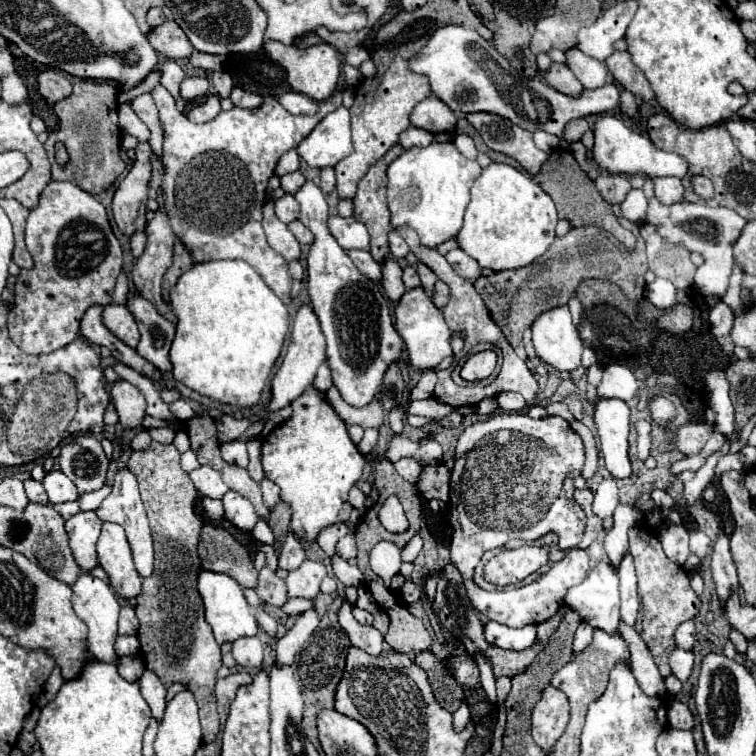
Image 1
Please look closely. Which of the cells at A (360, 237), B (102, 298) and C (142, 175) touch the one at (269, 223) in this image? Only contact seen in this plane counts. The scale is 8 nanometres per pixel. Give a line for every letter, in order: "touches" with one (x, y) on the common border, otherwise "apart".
A: apart
B: apart
C: apart

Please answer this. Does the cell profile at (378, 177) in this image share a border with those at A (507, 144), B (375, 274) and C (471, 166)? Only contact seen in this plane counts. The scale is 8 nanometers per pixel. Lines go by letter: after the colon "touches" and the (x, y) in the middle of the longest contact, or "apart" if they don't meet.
A: apart
B: touches (373, 258)
C: touches (386, 198)

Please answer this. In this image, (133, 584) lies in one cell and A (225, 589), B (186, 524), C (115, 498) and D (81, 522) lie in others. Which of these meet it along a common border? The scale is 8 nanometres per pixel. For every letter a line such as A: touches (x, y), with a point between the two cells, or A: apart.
A: apart
B: touches (141, 589)
C: touches (128, 544)
D: touches (96, 544)

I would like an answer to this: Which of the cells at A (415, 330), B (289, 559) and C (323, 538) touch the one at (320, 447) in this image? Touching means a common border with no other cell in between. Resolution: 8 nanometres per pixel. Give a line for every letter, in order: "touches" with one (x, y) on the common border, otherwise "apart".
A: apart
B: touches (295, 536)
C: touches (325, 528)

